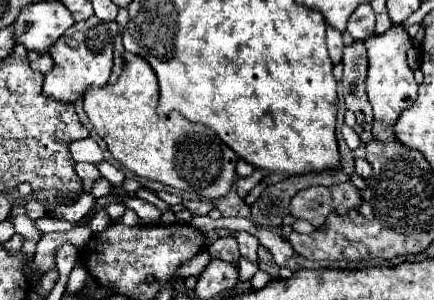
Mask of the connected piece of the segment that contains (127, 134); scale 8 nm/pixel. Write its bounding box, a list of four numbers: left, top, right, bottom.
[84,51,238,199]

